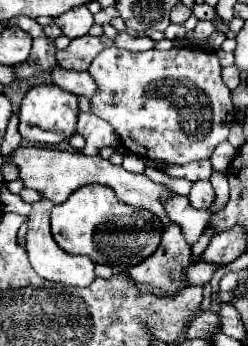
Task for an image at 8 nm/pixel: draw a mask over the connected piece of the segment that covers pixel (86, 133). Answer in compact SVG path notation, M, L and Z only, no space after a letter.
M93 113L79 115L77 133L81 133L87 141L82 150L85 155L97 155L105 147L119 147L119 135L113 131L113 127Z

